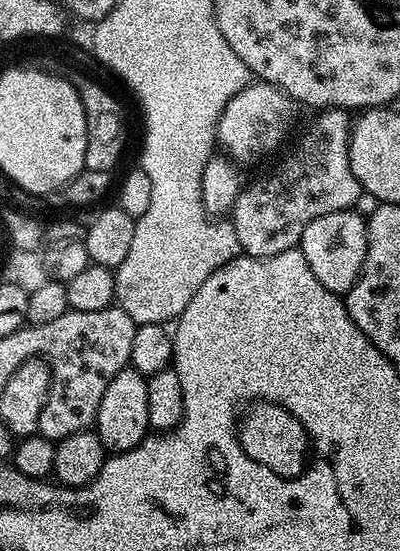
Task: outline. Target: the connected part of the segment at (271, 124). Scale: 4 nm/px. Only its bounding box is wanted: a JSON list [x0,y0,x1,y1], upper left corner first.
[217,81,297,164]

